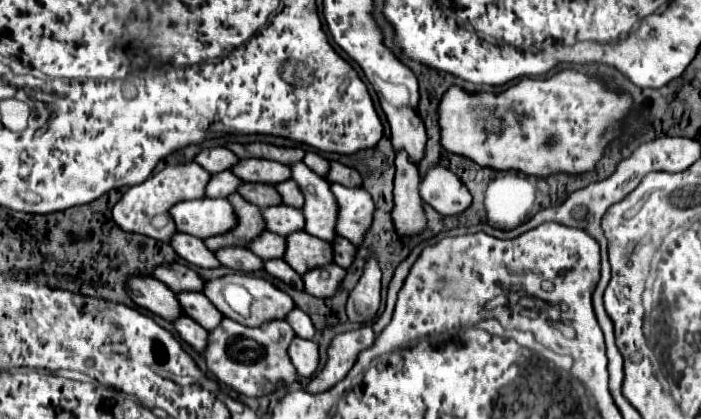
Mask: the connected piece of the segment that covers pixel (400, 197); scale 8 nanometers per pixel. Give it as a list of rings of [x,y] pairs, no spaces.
[[[396,151],[396,179],[394,179],[394,229],[402,237],[414,237],[426,229],[426,213],[422,197],[418,193],[420,173],[414,163],[408,161],[404,151]]]

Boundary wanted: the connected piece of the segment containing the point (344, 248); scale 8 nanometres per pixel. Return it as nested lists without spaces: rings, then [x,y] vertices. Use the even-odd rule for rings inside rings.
[[[336,237],[332,247],[334,247],[334,263],[348,269],[356,257],[356,247],[342,237]]]

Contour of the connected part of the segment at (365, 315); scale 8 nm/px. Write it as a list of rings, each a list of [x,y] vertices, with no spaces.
[[[374,257],[368,259],[362,279],[352,289],[346,303],[346,313],[352,323],[366,323],[376,317],[380,307],[380,275],[378,261]]]

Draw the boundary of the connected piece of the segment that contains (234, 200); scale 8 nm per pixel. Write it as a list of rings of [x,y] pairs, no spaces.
[[[238,193],[230,195],[228,201],[232,203],[236,215],[238,215],[238,225],[220,237],[210,237],[204,239],[206,247],[210,251],[218,251],[222,247],[248,247],[262,231],[266,231],[266,223],[262,217],[262,211],[256,205],[250,205],[246,199],[242,199]]]

